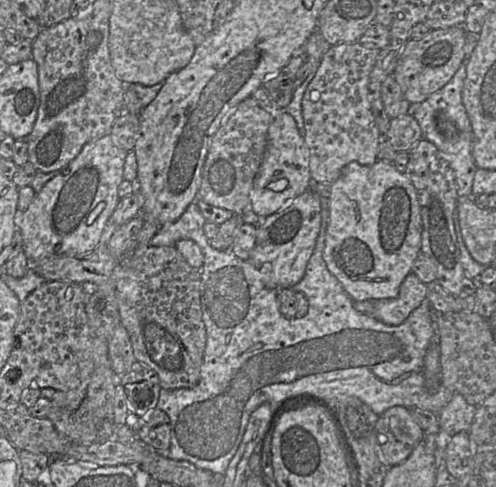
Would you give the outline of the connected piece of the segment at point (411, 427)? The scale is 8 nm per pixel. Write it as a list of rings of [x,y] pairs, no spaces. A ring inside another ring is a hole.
[[[393,406],[379,416],[375,435],[378,456],[390,468],[408,458],[422,441],[424,432],[414,421],[408,408]]]

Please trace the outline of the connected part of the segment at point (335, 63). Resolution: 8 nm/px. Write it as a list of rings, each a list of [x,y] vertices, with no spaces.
[[[359,42],[339,43],[330,46],[308,84],[302,98],[302,115],[305,135],[303,139],[309,149],[309,169],[312,183],[331,185],[350,162],[372,165],[377,160],[378,146],[384,138],[375,123],[367,98],[370,72],[376,62],[380,49],[366,47]]]

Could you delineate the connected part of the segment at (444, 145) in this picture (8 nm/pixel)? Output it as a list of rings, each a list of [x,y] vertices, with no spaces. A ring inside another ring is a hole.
[[[467,33],[464,47],[465,56],[451,80],[423,102],[410,104],[408,111],[408,114],[417,120],[422,137],[437,147],[443,159],[447,161],[453,170],[458,198],[472,197],[474,175],[478,169],[472,156],[472,127],[462,103],[462,89],[466,78],[466,68],[477,42],[478,35]]]

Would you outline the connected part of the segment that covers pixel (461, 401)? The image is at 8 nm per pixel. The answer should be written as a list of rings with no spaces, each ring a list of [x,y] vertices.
[[[459,393],[442,408],[438,416],[441,432],[453,436],[459,432],[469,433],[477,406],[470,405]]]

